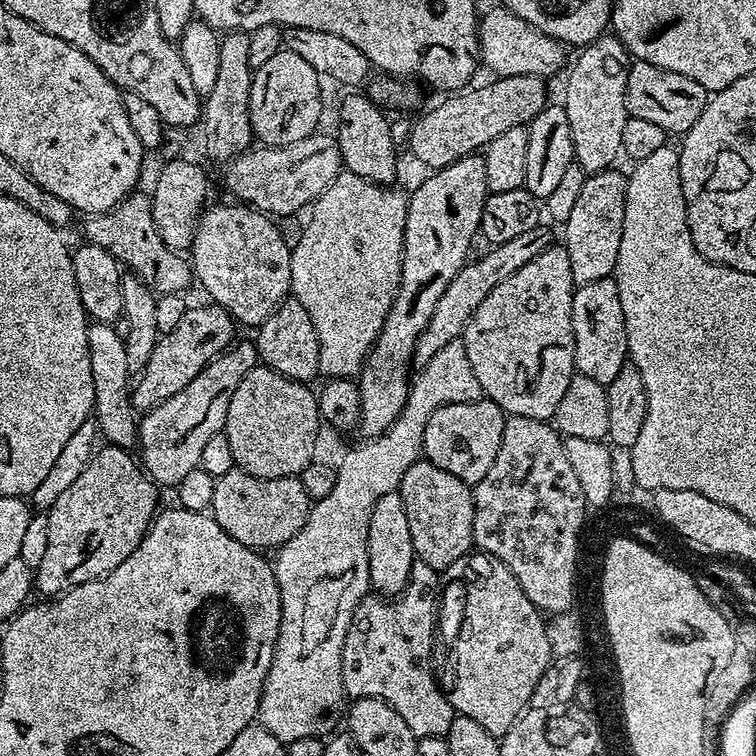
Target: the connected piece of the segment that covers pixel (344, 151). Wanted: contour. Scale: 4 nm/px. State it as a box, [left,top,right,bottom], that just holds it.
[338,94,396,186]

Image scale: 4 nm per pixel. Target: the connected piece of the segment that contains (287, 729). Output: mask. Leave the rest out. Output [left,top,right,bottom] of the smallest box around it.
[258,339,481,746]

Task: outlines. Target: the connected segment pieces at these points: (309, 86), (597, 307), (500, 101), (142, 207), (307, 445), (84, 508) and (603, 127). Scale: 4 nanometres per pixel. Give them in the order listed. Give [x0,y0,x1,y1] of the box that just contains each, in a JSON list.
[[250,50,324,148],[572,276,629,385],[412,76,550,170],[84,195,194,293],[223,366,320,478],[34,447,158,597],[562,34,632,175]]

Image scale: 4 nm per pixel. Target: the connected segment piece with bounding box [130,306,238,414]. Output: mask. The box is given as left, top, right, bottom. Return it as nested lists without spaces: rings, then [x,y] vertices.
[[[188,307],[186,314],[182,314],[182,322],[178,322],[174,330],[161,335],[160,341],[154,346],[154,354],[150,354],[150,362],[139,372],[138,379],[130,392],[132,407],[137,413],[148,413],[160,403],[166,402],[168,398],[173,398],[174,394],[178,394],[190,385],[190,382],[194,382],[194,378],[216,356],[232,347],[238,336],[236,321],[224,308],[207,307]]]

